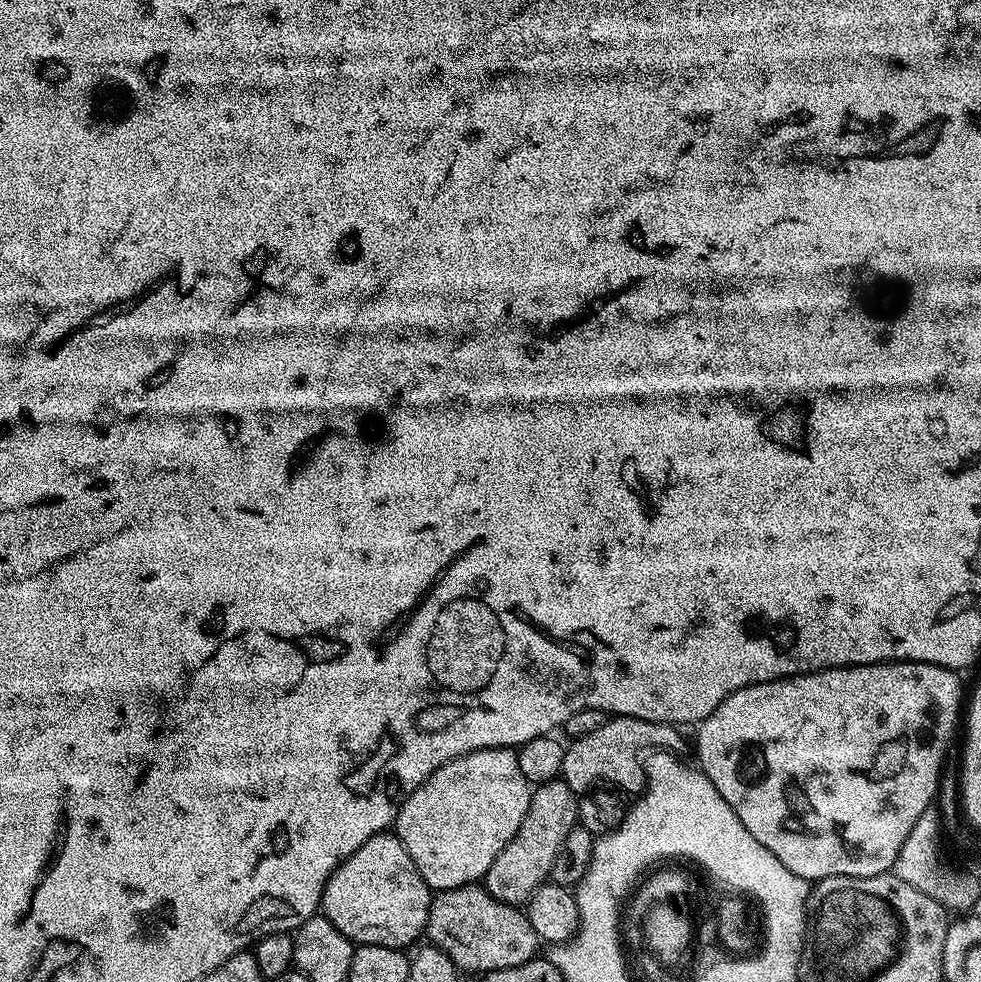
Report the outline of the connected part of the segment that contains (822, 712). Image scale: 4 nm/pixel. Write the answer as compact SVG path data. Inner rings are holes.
M893 660L886 664L855 664L849 668L825 668L823 672L805 672L802 676L785 676L782 680L771 680L765 684L755 684L754 686L746 686L742 690L732 692L725 700L720 703L718 710L714 710L714 714L710 714L701 720L696 732L696 756L699 767L705 776L710 778L710 782L714 782L714 786L718 790L718 794L722 794L722 798L726 798L726 802L730 802L730 806L734 810L734 814L738 814L738 822L742 822L742 826L746 826L746 830L750 830L750 834L759 844L766 846L766 850L770 850L770 854L774 854L774 858L778 858L778 862L782 862L782 866L786 866L786 870L790 870L794 874L798 874L803 880L815 882L817 880L825 880L831 876L877 876L883 872L889 871L893 867L895 859L902 850L903 843L913 830L914 824L921 818L924 811L931 809L934 802L932 799L936 796L936 791L940 788L940 767L944 764L944 755L948 752L948 743L952 740L952 731L956 728L956 719L962 716L962 700L960 704L960 680L955 671L951 668L943 668L937 664L923 664L922 662L914 662L913 660Z

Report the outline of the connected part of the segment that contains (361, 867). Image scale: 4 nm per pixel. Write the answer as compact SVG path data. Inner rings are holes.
M386 831L380 832L362 846L358 846L358 850L354 850L354 854L350 854L350 858L343 860L332 871L332 876L326 882L324 892L320 896L320 907L322 915L347 940L351 940L353 945L373 944L374 946L408 950L417 943L415 940L419 936L425 935L433 899L433 889L428 887L422 874L418 874L418 866L414 866L414 858L410 858L410 854L406 854L406 846L402 846L402 842L395 834Z

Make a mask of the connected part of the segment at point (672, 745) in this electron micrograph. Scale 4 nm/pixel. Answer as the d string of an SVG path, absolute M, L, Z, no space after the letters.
M612 716L611 718L605 719L604 725L598 730L593 730L591 734L586 734L586 738L578 738L577 740L571 741L564 749L564 757L562 758L562 770L560 771L560 776L563 779L563 782L566 786L570 786L570 790L577 794L587 794L597 787L596 784L601 780L601 785L611 786L613 789L619 790L621 793L624 792L636 792L635 794L643 793L646 787L646 768L642 763L642 756L640 760L640 751L643 748L648 748L647 750L677 750L684 744L684 740L680 737L681 729L679 727L670 725L670 724L656 724L653 720L639 720L633 716Z

